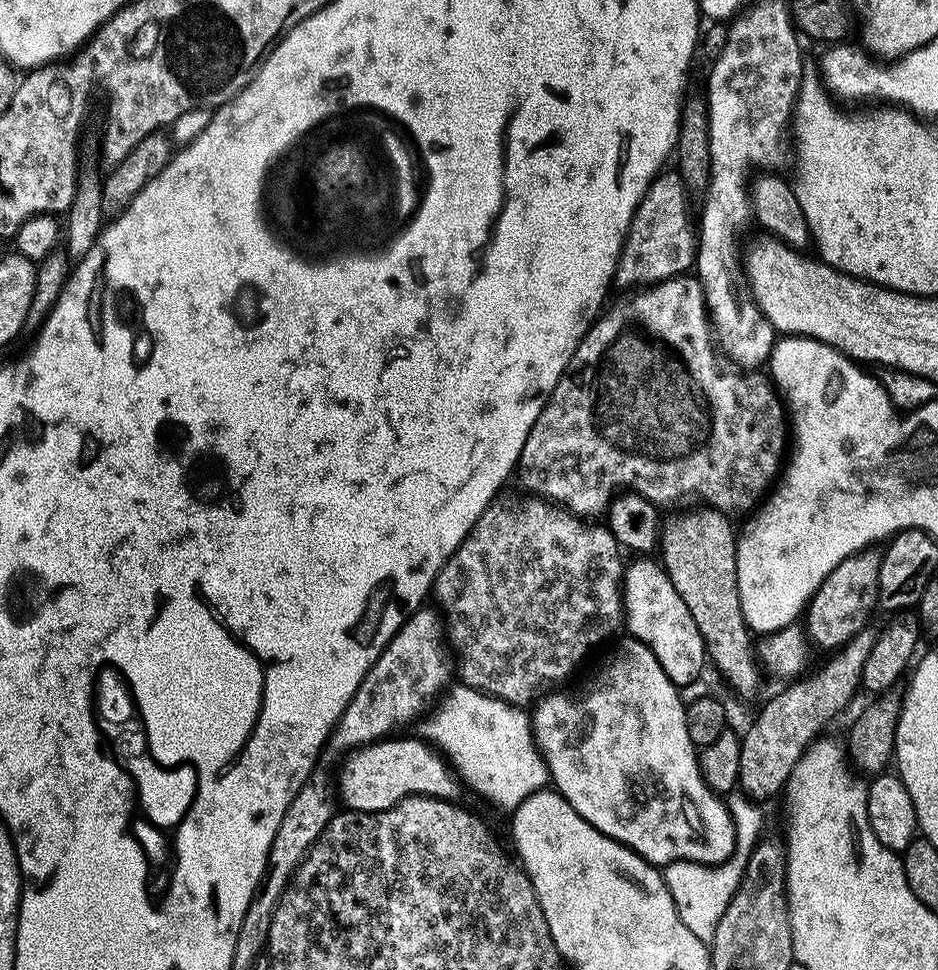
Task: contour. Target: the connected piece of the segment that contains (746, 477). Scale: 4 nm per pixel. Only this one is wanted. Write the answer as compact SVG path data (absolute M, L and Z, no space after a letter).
M681 274L670 280L663 280L661 284L644 286L641 289L641 292L626 297L621 304L614 305L612 309L609 307L608 316L607 312L601 315L589 328L588 333L581 338L580 345L576 347L576 353L572 355L568 371L564 373L564 377L556 383L554 390L549 394L547 404L538 414L538 418L522 446L518 477L520 476L521 482L528 487L525 489L529 493L539 494L552 502L562 502L563 507L581 518L599 517L596 515L599 512L601 515L607 509L608 503L613 496L617 495L618 489L635 489L632 487L639 480L656 480L656 492L658 495L664 496L664 500L668 504L693 492L700 499L697 501L714 507L719 512L733 514L732 512L749 511L748 513L751 513L761 503L765 493L773 487L786 456L784 439L786 441L789 439L790 432L786 427L785 405L771 379L765 373L763 376L763 371L732 370L736 372L727 372L726 369L719 368L721 357L718 355L718 348L714 343L714 333L708 318L708 307L704 301L704 291L699 280L691 275Z

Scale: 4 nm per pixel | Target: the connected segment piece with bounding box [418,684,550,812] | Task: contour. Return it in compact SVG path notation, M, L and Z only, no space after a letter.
M461 684L453 685L440 702L440 710L432 713L421 724L418 732L427 743L436 747L447 758L463 783L465 781L476 793L487 797L506 812L515 811L530 794L547 787L550 780L548 768L532 735L531 719L523 709Z

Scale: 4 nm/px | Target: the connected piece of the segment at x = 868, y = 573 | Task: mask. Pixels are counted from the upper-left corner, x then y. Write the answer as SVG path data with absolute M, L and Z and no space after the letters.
M876 550L858 552L855 556L843 560L824 579L806 609L806 632L813 645L821 644L824 648L832 648L828 650L839 650L869 623L868 615L878 608L880 558L881 553Z

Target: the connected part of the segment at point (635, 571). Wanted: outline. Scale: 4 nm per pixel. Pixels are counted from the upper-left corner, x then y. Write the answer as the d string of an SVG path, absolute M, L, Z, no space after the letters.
M636 558L633 564L625 567L622 577L622 620L628 624L628 636L633 640L640 640L658 658L662 670L671 678L673 684L685 686L691 680L696 680L706 668L706 653L704 650L704 639L682 598L678 598L678 590L674 590L674 582L664 573L663 567L652 558Z

